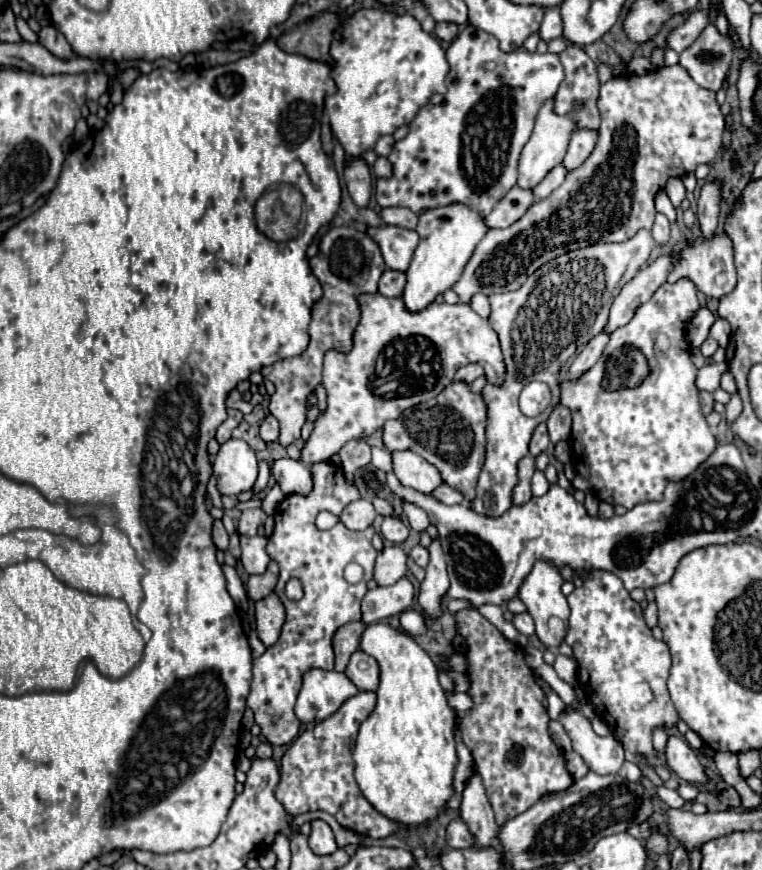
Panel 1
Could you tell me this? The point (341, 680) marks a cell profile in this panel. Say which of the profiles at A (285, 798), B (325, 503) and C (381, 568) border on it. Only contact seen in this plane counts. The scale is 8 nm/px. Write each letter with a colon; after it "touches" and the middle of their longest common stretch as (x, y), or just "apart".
A: touches (334, 712)
B: touches (300, 688)
C: apart

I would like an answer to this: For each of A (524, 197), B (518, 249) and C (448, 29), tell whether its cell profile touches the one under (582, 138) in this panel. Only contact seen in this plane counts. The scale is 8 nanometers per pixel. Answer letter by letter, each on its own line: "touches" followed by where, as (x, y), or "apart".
A: apart
B: touches (588, 156)
C: apart

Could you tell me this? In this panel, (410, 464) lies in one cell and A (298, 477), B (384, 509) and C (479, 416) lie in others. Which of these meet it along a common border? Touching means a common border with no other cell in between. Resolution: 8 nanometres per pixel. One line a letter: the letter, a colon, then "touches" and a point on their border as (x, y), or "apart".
A: apart
B: apart
C: touches (424, 459)

